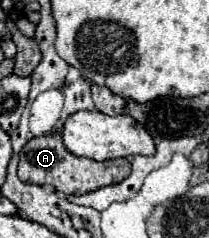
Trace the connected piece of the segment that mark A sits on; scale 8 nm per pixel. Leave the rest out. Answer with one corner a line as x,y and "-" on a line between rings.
47,134
41,138
33,138
31,142
25,144
25,148
19,154
19,178
29,184
49,184
59,192
69,194
87,194
97,188
109,186
109,184
119,184
131,174
131,164
127,158
115,158
115,160
105,160
105,162
95,162
91,158
79,158
71,154
61,140
61,134

